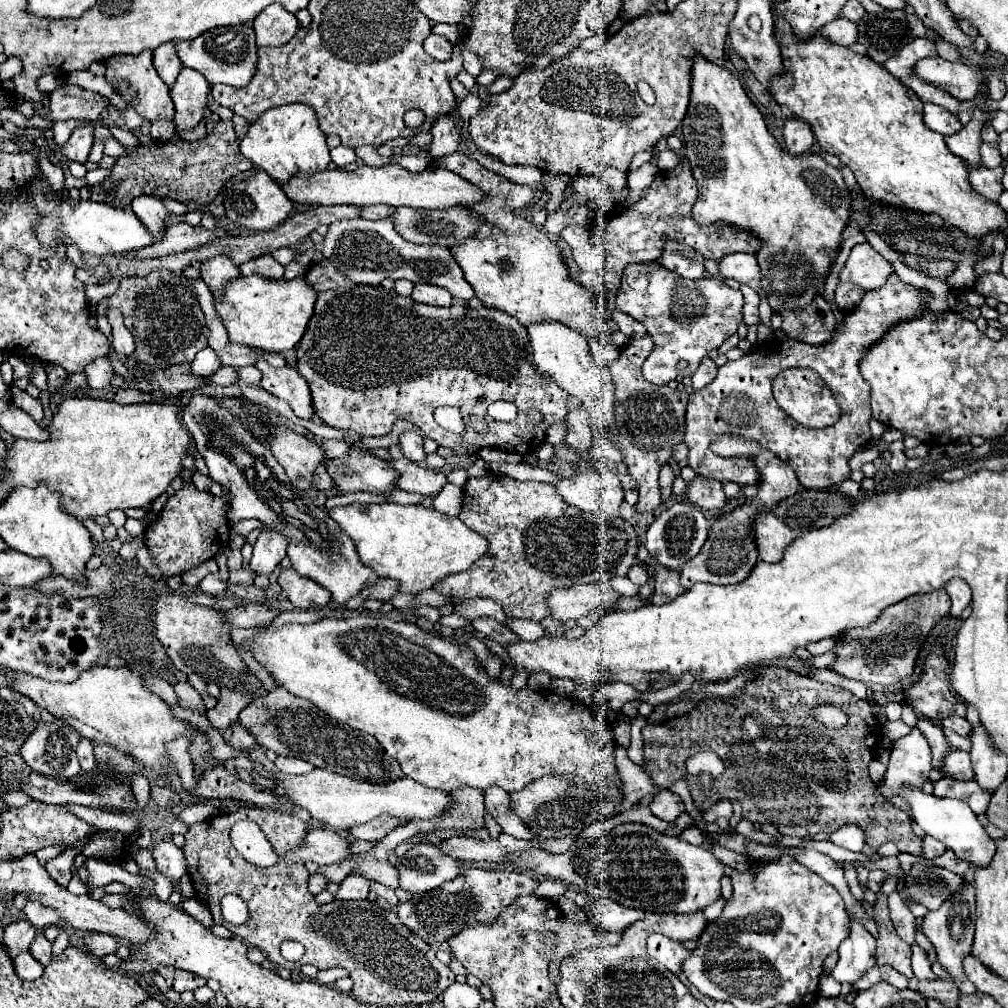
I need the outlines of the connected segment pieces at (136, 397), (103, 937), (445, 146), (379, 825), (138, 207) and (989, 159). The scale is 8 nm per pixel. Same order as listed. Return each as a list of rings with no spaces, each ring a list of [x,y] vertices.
[[[121,388],[117,390],[115,402],[119,404],[141,404],[141,402],[151,402],[151,394],[149,392],[141,392],[141,390],[131,390],[131,388]]]
[[[93,932],[87,938],[83,938],[83,946],[89,954],[93,954],[95,958],[103,958],[105,954],[113,954],[117,948],[117,938],[111,934],[99,934]]]
[[[441,116],[429,130],[431,134],[431,144],[429,152],[433,158],[443,158],[459,150],[459,132],[455,128],[455,122],[451,116]]]
[[[375,818],[369,824],[361,824],[361,826],[351,828],[349,836],[357,838],[357,840],[381,840],[397,826],[401,826],[401,822],[397,822],[397,818]]]
[[[141,194],[137,198],[133,198],[131,202],[131,208],[133,212],[147,224],[155,224],[155,234],[157,230],[161,230],[169,218],[169,212],[167,208],[161,204],[159,198],[153,198],[153,196],[147,196],[147,194]]]
[[[981,142],[981,162],[983,166],[987,168],[997,168],[1001,164],[1001,154],[995,146],[987,144],[987,142]]]

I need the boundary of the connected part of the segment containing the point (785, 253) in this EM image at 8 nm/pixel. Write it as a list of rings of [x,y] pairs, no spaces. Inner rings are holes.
[[[695,58],[695,64],[693,64],[693,86],[691,86],[691,102],[689,102],[689,108],[687,108],[687,114],[685,114],[685,120],[683,120],[683,152],[685,152],[685,158],[689,160],[691,168],[693,168],[693,178],[697,182],[697,200],[695,200],[695,206],[693,206],[693,218],[699,222],[699,224],[715,224],[715,222],[725,222],[733,228],[739,228],[739,230],[745,230],[749,234],[753,234],[759,242],[761,242],[761,248],[757,252],[757,262],[759,262],[759,268],[761,268],[761,286],[763,286],[763,296],[767,298],[769,306],[773,312],[781,312],[781,310],[801,310],[801,306],[807,306],[809,302],[813,302],[815,296],[823,294],[823,286],[825,286],[825,280],[829,276],[829,270],[831,270],[831,264],[835,260],[835,254],[841,250],[841,236],[843,236],[843,230],[849,226],[851,222],[851,192],[843,180],[843,174],[829,166],[819,154],[811,154],[811,156],[791,156],[787,152],[783,152],[783,148],[777,144],[777,140],[769,134],[765,122],[763,122],[763,116],[761,112],[755,108],[755,104],[749,100],[749,96],[745,94],[741,82],[723,66],[715,66],[715,64],[709,64],[705,58]]]

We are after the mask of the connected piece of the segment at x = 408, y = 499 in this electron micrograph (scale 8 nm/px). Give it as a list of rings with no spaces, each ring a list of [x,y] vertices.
[[[393,490],[389,496],[389,502],[395,502],[395,504],[421,504],[421,500],[425,498],[423,494],[409,494],[405,490]]]

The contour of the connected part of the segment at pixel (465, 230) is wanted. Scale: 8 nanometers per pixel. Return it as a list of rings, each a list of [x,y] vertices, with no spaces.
[[[397,208],[391,218],[393,218],[395,228],[403,234],[405,240],[415,242],[415,244],[437,244],[445,248],[453,248],[469,238],[475,238],[475,232],[485,222],[481,216],[473,216],[473,212],[467,208],[449,208],[449,210]]]

